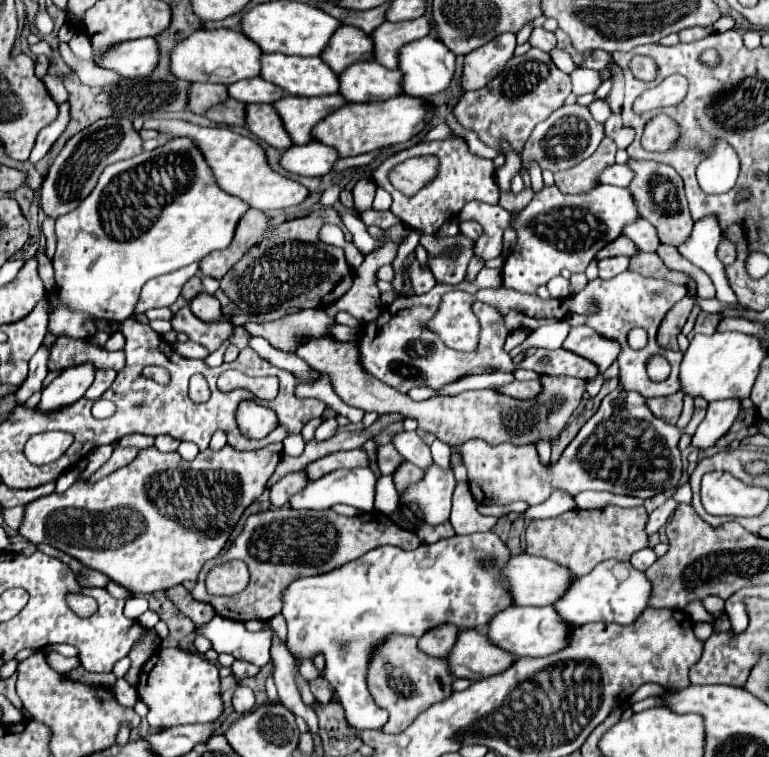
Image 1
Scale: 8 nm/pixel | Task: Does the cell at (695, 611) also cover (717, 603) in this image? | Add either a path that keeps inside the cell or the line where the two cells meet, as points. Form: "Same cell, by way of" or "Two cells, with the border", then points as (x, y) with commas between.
Two cells, with the border (701, 600), (704, 609), (706, 609), (708, 613), (711, 613), (716, 618)

